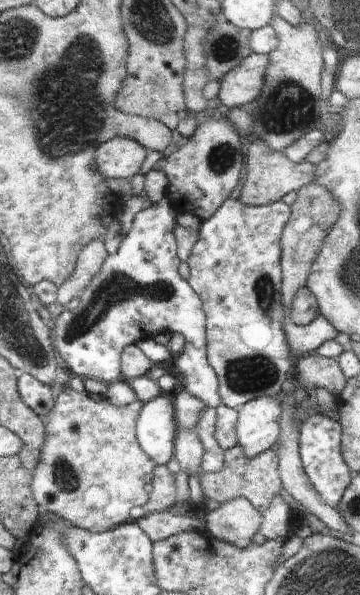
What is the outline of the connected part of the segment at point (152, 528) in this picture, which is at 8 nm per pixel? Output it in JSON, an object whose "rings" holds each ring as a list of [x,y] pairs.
{"rings":[[[169,511],[149,513],[135,522],[152,542],[162,541],[181,533],[203,533],[207,530],[204,518],[191,513],[187,515],[170,514]]]}

